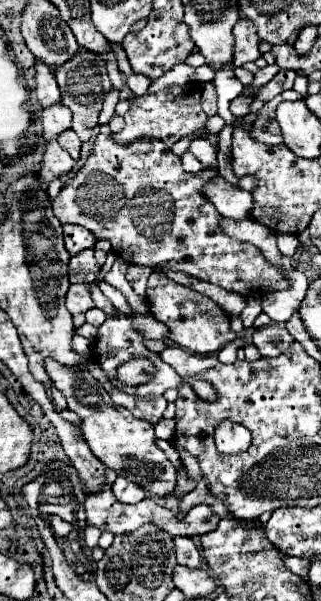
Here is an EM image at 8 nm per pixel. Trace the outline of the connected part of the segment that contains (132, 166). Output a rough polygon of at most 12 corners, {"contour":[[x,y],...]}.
{"contour":[[104,133],[52,201],[126,263],[290,287],[162,141]]}

